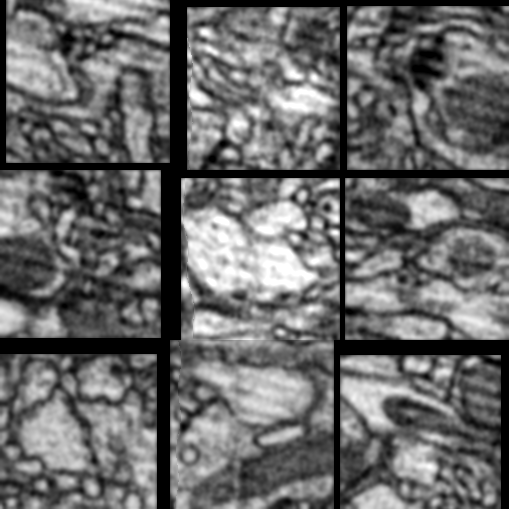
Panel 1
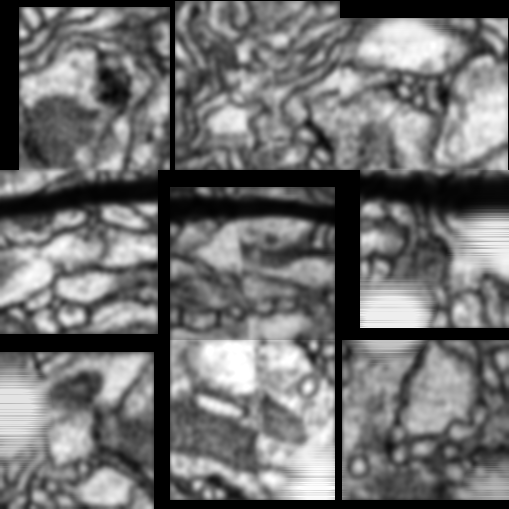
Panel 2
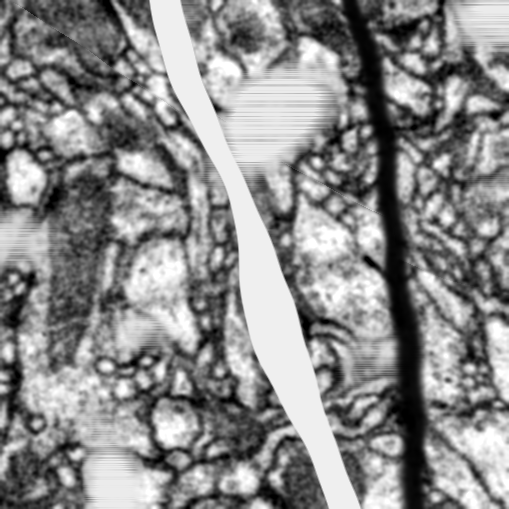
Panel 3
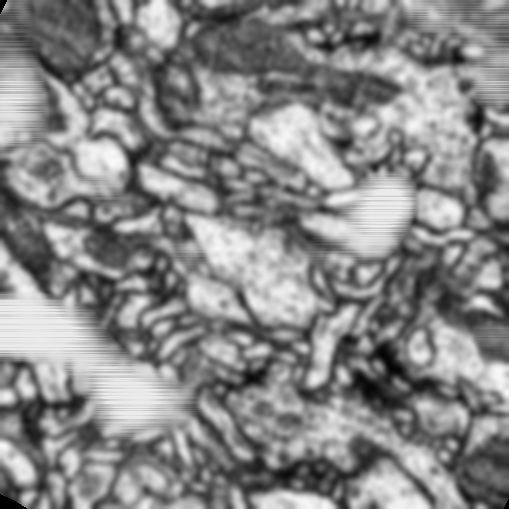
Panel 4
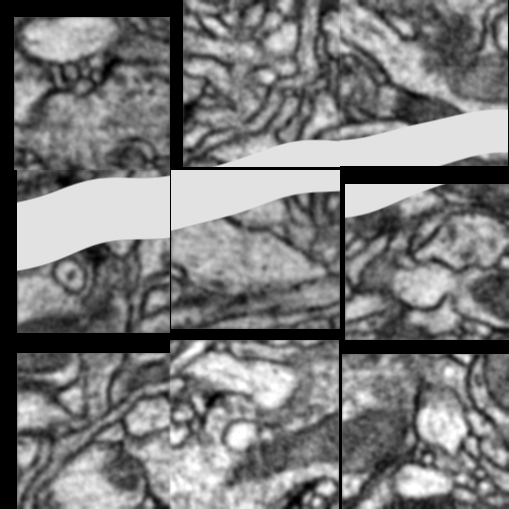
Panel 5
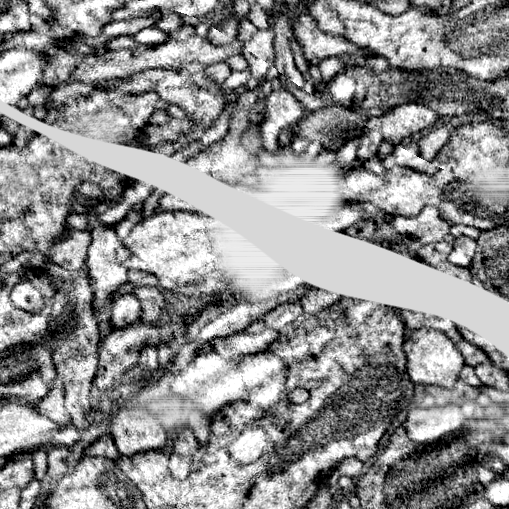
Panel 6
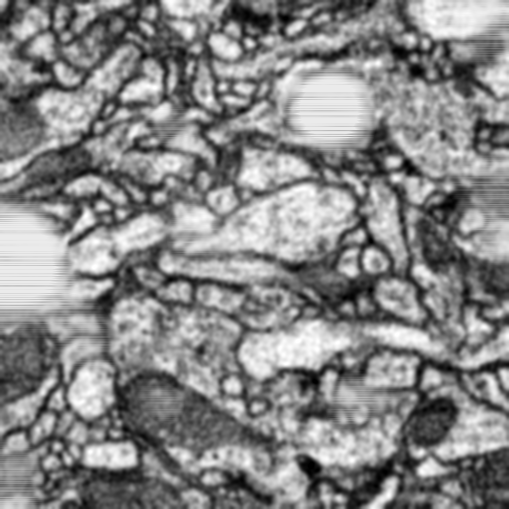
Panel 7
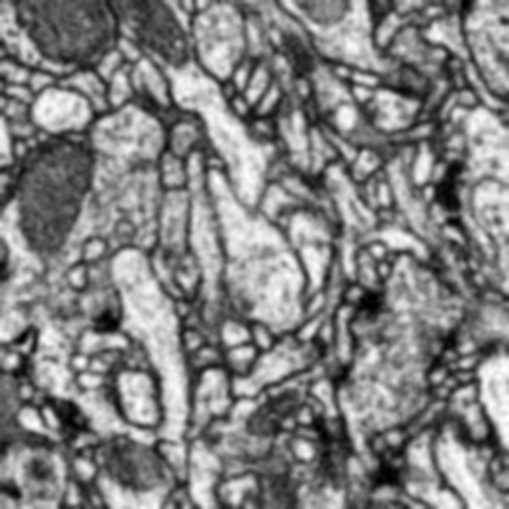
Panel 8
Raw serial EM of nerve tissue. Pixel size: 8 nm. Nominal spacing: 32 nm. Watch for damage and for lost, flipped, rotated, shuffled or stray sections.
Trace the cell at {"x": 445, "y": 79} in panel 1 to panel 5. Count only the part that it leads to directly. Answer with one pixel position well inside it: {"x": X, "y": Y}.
{"x": 450, "y": 21}

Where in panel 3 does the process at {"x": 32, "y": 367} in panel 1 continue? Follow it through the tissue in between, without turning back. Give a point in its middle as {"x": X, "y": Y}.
{"x": 195, "y": 483}

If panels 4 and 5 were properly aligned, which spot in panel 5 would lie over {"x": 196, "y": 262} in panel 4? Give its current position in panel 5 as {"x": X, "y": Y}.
{"x": 291, "y": 234}

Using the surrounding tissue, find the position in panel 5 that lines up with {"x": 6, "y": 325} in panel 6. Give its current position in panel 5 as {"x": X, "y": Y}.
{"x": 43, "y": 299}

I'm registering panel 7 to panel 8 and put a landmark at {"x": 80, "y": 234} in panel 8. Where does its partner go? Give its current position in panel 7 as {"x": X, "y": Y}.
{"x": 217, "y": 394}

